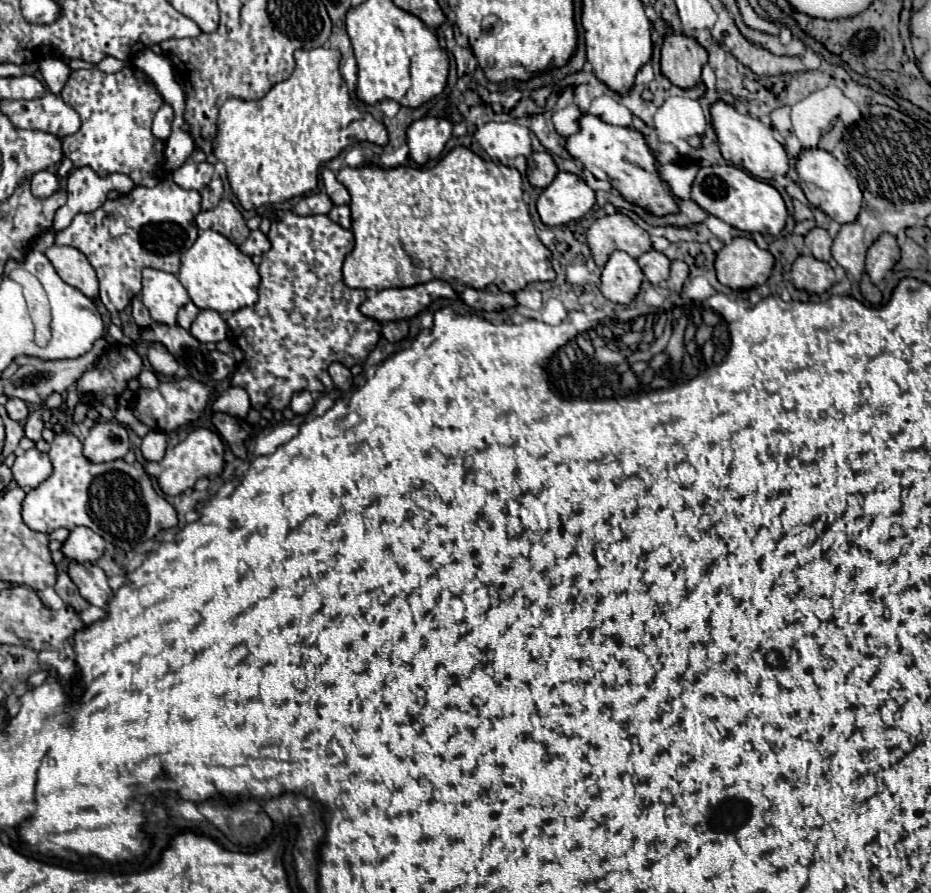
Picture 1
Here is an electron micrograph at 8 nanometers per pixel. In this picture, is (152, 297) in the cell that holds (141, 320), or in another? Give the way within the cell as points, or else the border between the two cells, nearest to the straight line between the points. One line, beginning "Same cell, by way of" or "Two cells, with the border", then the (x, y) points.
Two cells, with the border (141, 295), (141, 303), (143, 303), (143, 305), (148, 309), (148, 312), (150, 313), (152, 320), (154, 320), (154, 323)

